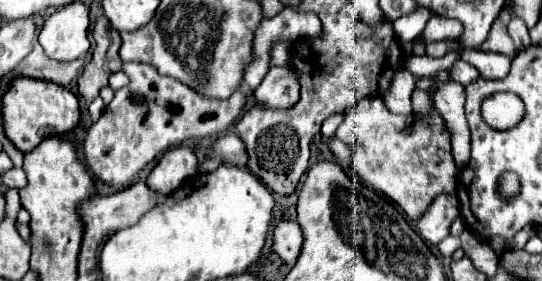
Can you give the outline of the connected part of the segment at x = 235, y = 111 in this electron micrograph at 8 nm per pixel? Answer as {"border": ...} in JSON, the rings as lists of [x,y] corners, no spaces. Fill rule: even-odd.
{"border":[[[125,62],[123,72],[129,84],[115,92],[101,118],[91,124],[83,140],[83,164],[103,184],[129,184],[149,162],[165,150],[191,138],[219,136],[233,126],[247,106],[245,90],[237,90],[227,100],[197,94],[183,82],[163,76],[155,66]]]}

